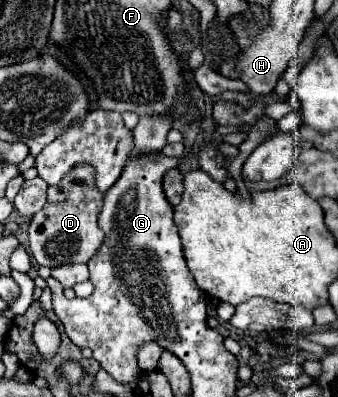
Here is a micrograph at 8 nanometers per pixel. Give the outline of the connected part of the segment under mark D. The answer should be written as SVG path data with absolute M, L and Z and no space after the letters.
M91 166L71 168L67 176L47 190L47 204L29 224L29 246L39 266L57 268L75 262L87 262L103 242L103 230L97 224L103 208L103 194L95 188L95 170Z

